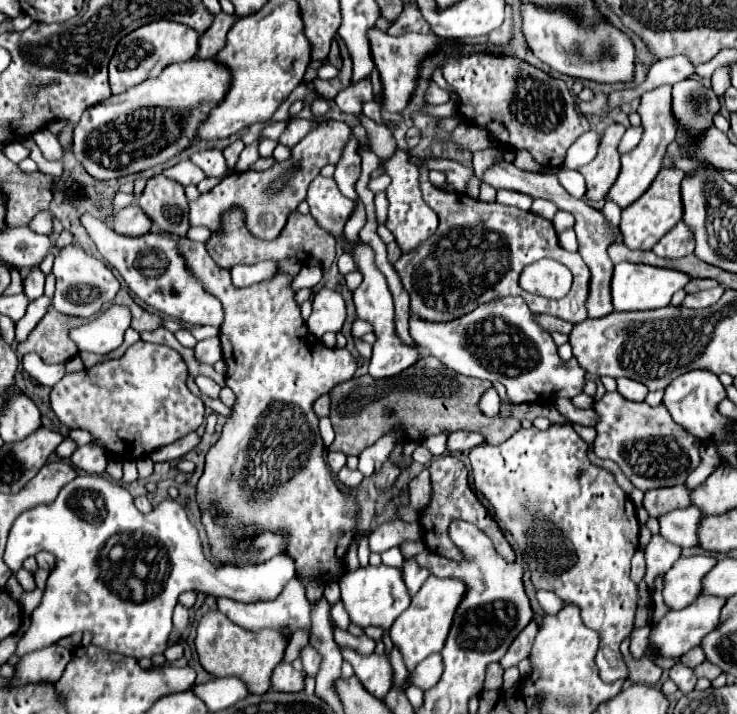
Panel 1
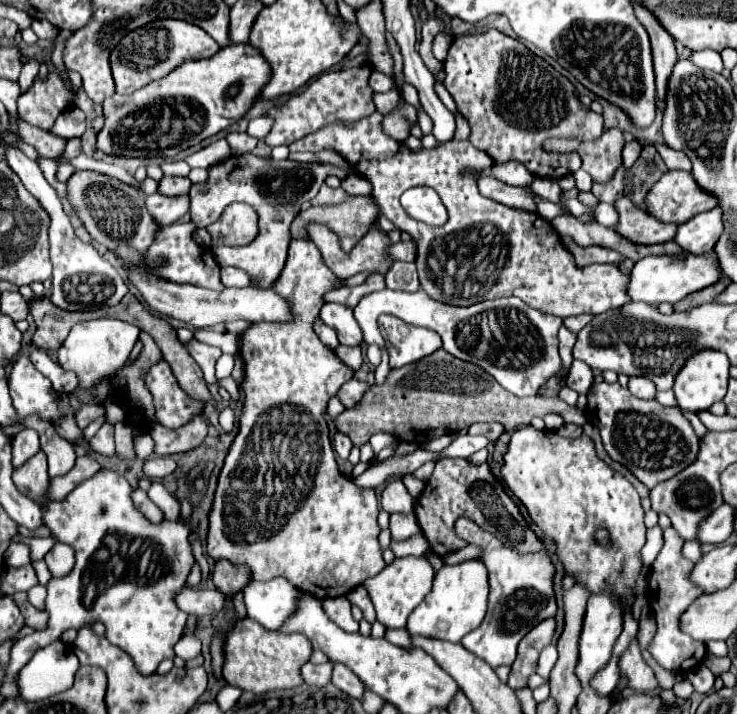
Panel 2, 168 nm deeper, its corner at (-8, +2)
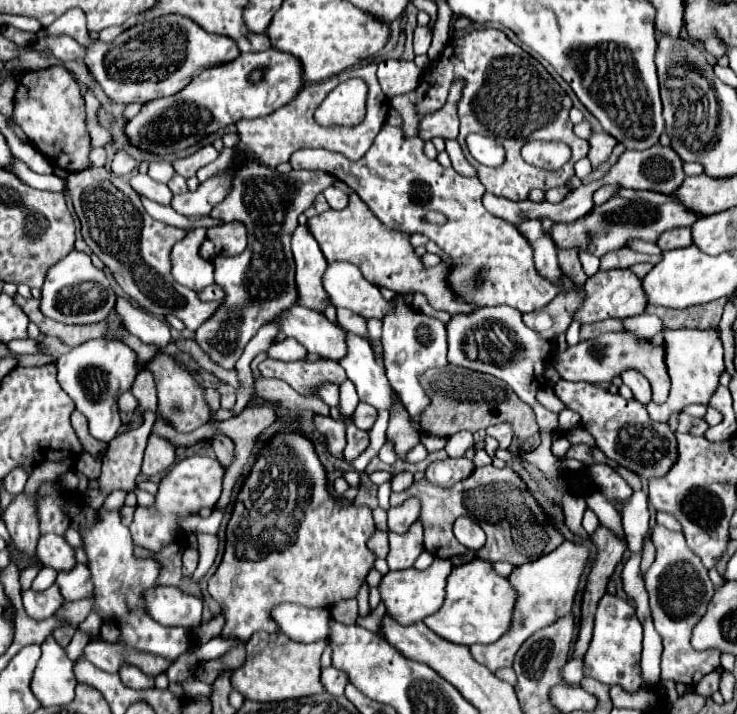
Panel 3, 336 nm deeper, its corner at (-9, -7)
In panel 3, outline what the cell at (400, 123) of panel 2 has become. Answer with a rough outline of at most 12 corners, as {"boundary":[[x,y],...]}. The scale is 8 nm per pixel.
{"boundary":[[464,81],[452,83],[446,105],[422,121],[420,139],[458,137],[456,105]]}

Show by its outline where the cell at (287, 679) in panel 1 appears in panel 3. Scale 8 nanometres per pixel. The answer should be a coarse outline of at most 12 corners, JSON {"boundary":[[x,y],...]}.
{"boundary":[[322,669],[322,683],[328,693],[344,695],[346,671]]}

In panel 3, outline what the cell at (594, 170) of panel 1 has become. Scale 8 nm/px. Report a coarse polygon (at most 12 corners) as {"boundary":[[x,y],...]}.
{"boundary":[[592,133],[588,159],[598,167],[612,153],[616,139]]}

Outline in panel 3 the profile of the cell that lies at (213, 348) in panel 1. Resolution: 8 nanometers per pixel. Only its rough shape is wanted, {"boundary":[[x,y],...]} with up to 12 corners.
{"boundary":[[118,297],[114,311],[124,327],[144,343],[172,341],[168,323],[128,299]]}

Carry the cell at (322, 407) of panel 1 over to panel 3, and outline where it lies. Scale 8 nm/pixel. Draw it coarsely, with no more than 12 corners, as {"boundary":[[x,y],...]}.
{"boundary":[[368,403],[356,407],[352,419],[358,429],[370,431],[378,411]]}

